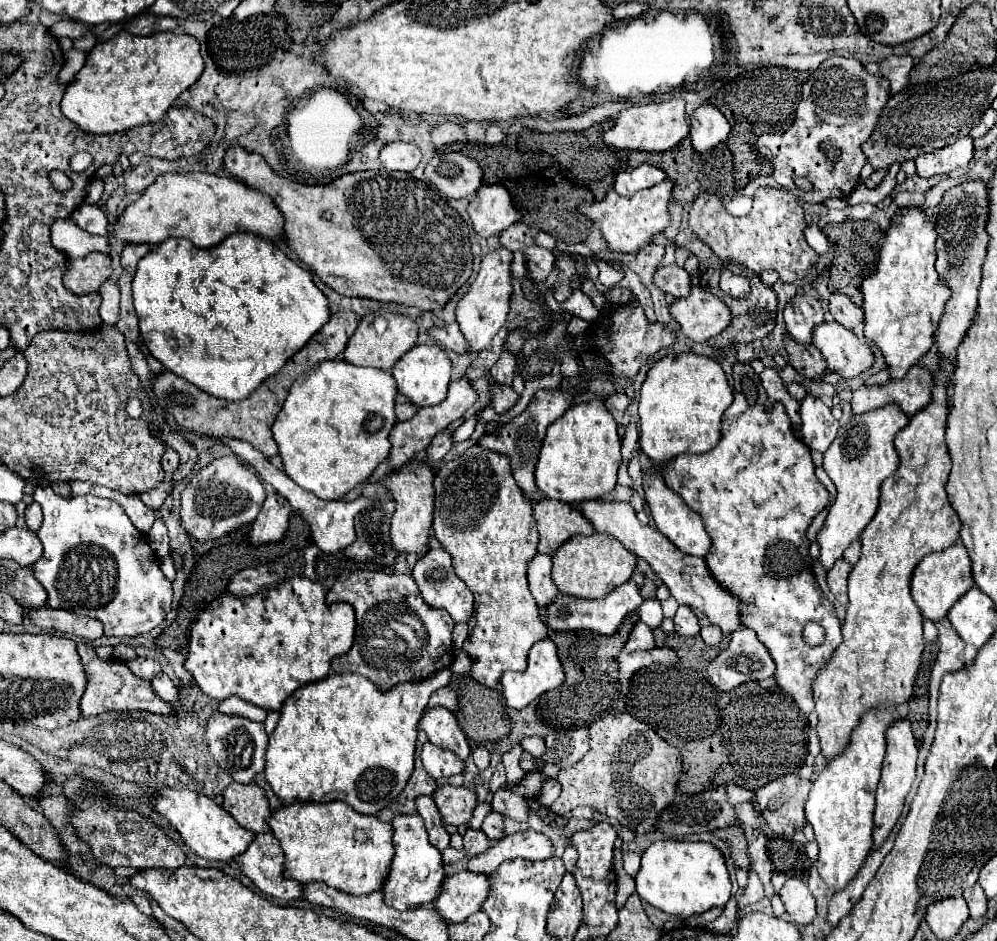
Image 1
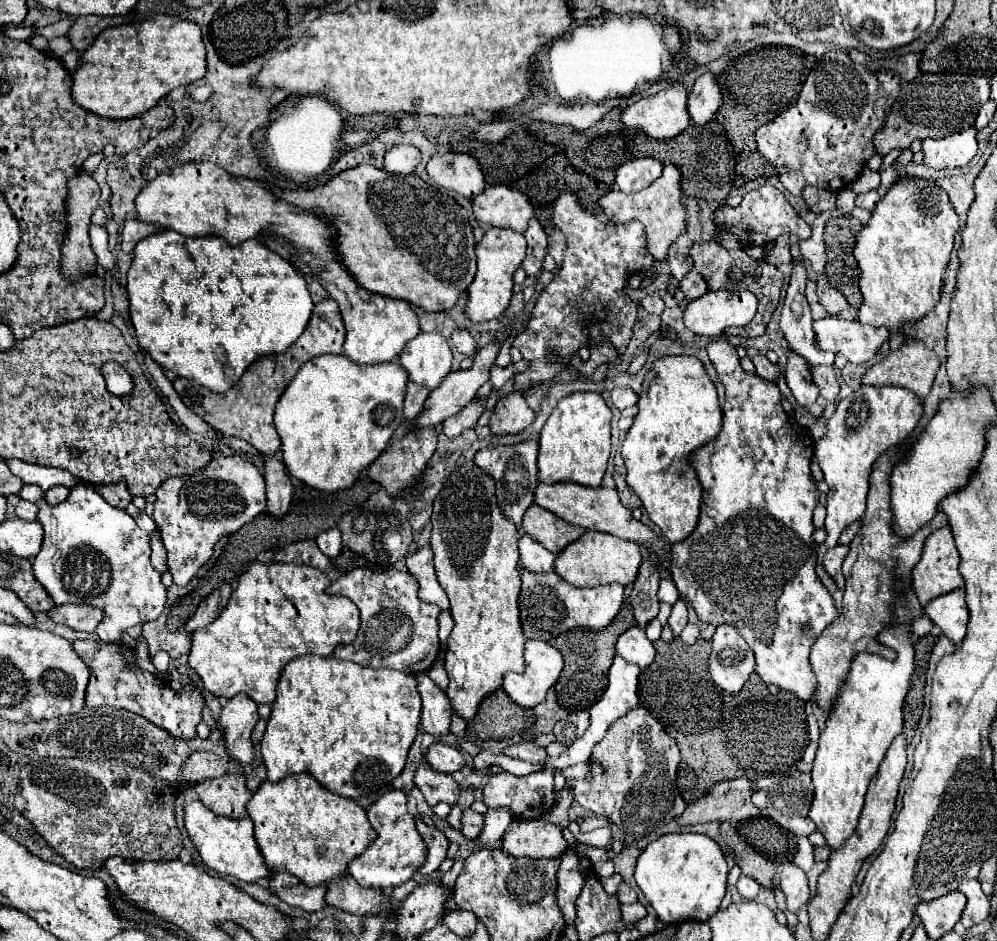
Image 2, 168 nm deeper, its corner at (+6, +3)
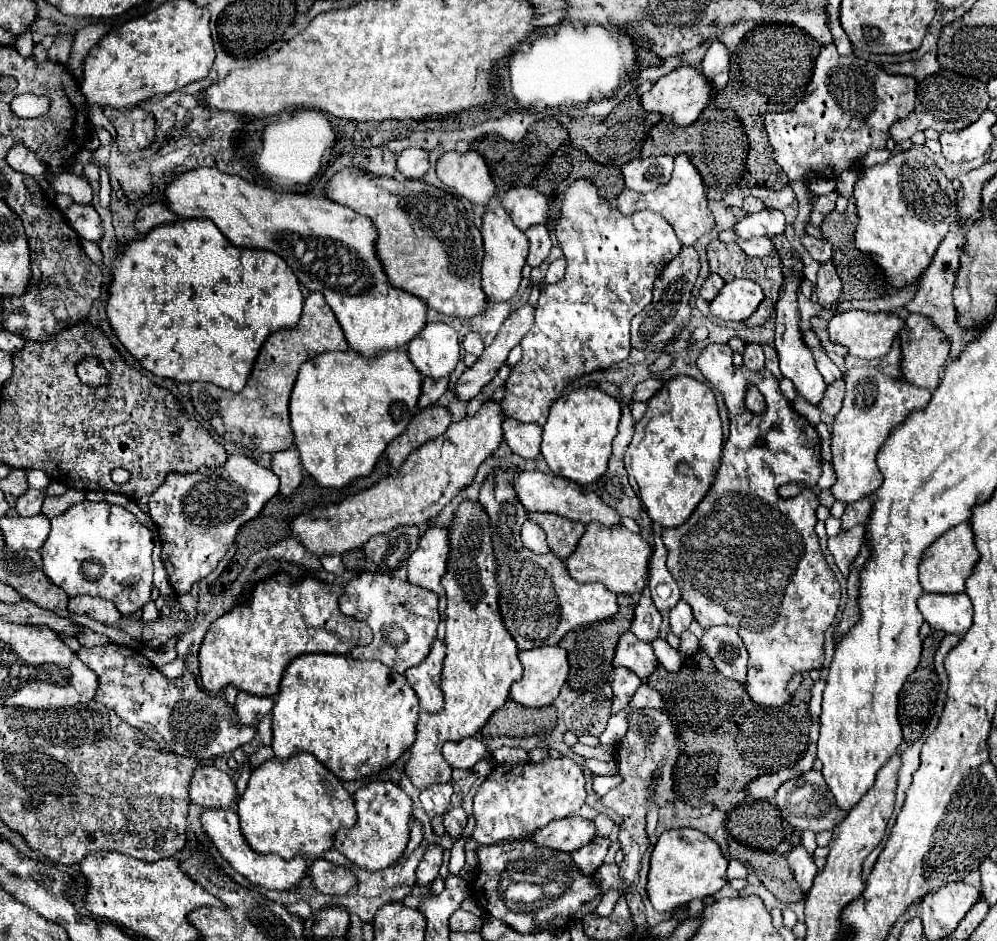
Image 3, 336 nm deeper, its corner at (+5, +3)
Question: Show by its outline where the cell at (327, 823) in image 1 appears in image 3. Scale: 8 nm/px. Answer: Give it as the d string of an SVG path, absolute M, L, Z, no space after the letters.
M305 752L287 760L267 760L251 770L247 788L237 802L237 816L245 840L259 854L273 852L285 860L303 856L309 862L333 846L333 834L339 828L349 828L357 820L353 798L339 778Z

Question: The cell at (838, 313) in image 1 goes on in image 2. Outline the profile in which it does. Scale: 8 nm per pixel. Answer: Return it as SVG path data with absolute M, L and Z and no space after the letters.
M818 276L818 298L830 316L840 316L850 306L848 300L844 298L844 294L840 290L828 286L828 282L822 276Z

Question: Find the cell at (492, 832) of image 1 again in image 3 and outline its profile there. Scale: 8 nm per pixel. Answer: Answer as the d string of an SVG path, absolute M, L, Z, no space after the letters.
M451 808L449 812L443 814L445 832L451 838L457 838L461 834L461 830L465 828L465 824L467 824L467 816L465 816L465 810L463 808Z

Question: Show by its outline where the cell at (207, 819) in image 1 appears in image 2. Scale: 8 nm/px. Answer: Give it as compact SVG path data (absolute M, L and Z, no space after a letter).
M190 800L184 804L184 828L202 856L204 864L216 870L220 876L234 876L244 882L254 882L260 878L268 878L272 872L266 868L262 852L254 840L254 824L250 818L232 820L224 816L216 816L200 800Z

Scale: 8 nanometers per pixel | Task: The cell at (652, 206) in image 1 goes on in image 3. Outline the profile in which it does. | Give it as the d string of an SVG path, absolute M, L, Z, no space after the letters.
M681 154L675 158L675 170L673 176L669 180L669 184L659 186L653 192L641 194L635 190L625 190L619 198L617 198L617 206L623 214L631 214L635 210L653 210L659 212L677 232L677 238L681 240L683 246L693 246L697 238L701 238L705 232L715 228L715 218L707 206L707 196L705 196L705 184L701 174L697 172L697 168L689 162L689 158L685 158L687 154Z

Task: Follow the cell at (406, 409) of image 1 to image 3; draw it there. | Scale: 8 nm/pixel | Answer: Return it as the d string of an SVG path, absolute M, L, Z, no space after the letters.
M449 376L433 380L433 378L423 378L423 386L421 386L421 398L419 398L419 408L427 408L431 404L435 404L447 390L449 386Z

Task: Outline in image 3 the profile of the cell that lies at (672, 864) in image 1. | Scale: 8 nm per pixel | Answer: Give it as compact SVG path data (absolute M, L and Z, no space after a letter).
M679 828L663 832L651 854L651 870L647 894L657 912L671 912L695 898L713 896L727 884L727 858L721 854L717 842L693 828Z

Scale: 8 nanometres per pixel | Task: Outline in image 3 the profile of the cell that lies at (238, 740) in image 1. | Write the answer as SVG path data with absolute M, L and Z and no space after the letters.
M239 692L235 702L235 712L239 722L257 728L257 724L271 712L273 704L275 702L271 696L253 696L253 694Z

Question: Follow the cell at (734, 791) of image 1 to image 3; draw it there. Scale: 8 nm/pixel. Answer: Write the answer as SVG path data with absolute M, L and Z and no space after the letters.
M810 743L807 749L808 750L806 750L803 758L801 758L795 765L795 767L797 766L799 770L804 772L812 769L813 763L817 758L817 748L815 743Z

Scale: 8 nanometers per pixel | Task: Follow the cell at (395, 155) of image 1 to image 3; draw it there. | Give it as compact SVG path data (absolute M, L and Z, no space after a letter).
M407 148L397 158L397 168L407 178L421 178L429 170L429 154L421 148Z

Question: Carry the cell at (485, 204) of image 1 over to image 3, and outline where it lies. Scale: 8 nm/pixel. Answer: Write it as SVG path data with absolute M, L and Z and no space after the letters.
M517 186L499 196L507 214L513 218L519 230L527 230L535 224L549 220L549 198L531 186Z

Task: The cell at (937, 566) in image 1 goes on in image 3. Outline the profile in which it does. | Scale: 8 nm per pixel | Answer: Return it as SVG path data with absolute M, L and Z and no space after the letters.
M969 522L957 524L953 530L947 530L933 546L925 552L925 558L921 560L919 566L919 582L925 592L943 592L943 594L953 594L953 592L965 592L965 580L973 574L973 568L979 560L979 552L973 544L973 530Z

